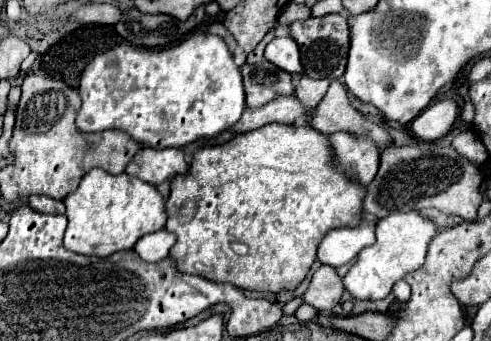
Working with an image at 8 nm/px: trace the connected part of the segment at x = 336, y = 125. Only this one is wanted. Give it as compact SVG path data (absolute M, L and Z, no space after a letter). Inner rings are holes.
M339 81L331 83L325 97L312 112L311 127L323 135L345 131L357 137L367 137L379 151L393 145L393 139L383 125L373 123L349 105L347 93Z

